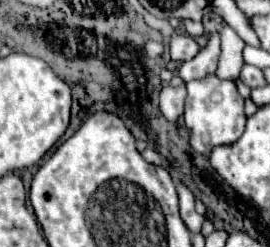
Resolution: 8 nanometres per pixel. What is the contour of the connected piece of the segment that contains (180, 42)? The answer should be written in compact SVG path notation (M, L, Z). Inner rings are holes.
M173 34L171 36L171 42L169 42L171 60L185 62L185 60L191 60L197 52L199 52L199 44L191 36L187 36L187 34L185 36L183 34Z

